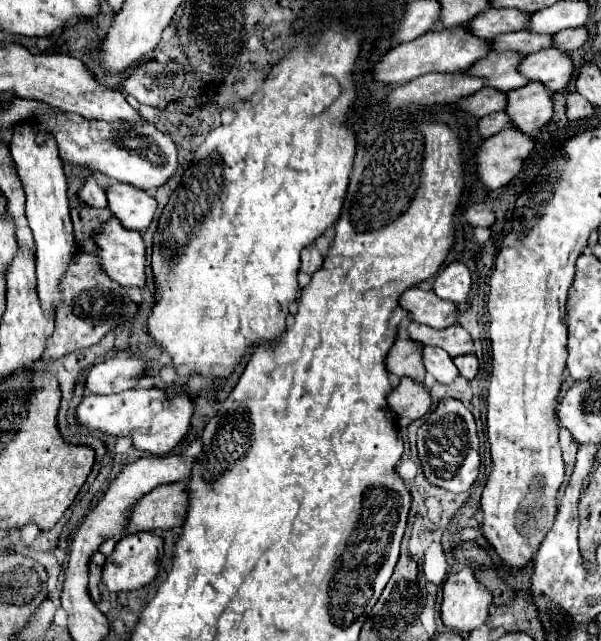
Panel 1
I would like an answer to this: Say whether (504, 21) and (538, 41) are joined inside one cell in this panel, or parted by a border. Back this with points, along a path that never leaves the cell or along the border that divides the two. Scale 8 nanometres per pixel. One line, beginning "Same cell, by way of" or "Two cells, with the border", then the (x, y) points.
Two cells, with the border (492, 41), (494, 38), (496, 38), (496, 36), (499, 36), (500, 34), (517, 32), (518, 30), (527, 29)

